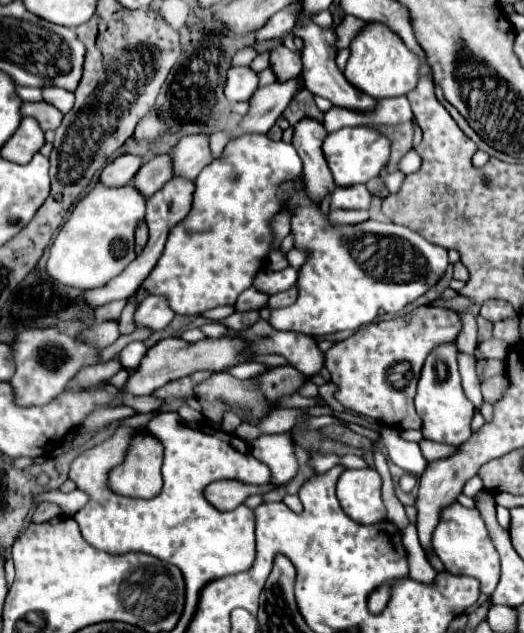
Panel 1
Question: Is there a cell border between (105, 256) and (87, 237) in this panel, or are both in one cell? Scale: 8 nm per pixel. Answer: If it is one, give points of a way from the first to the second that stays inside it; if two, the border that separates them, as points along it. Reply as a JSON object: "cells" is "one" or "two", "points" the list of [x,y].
{"cells":"one","points":[[95,247]]}

